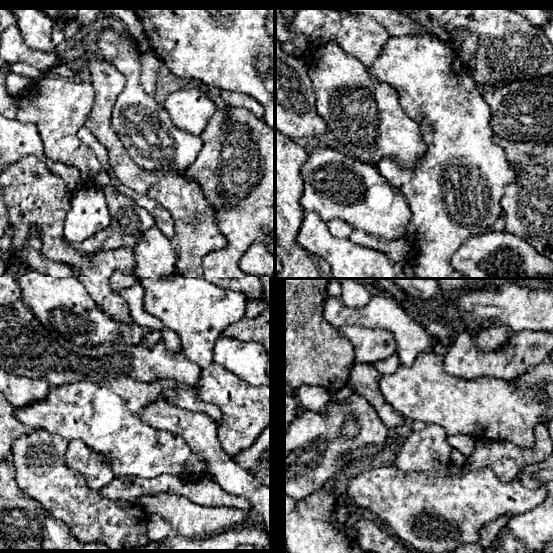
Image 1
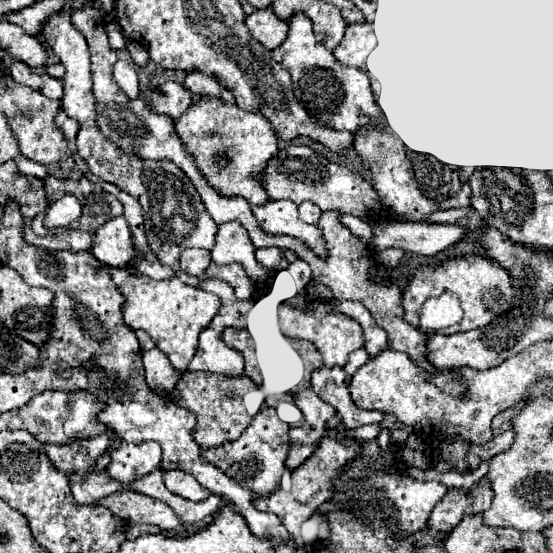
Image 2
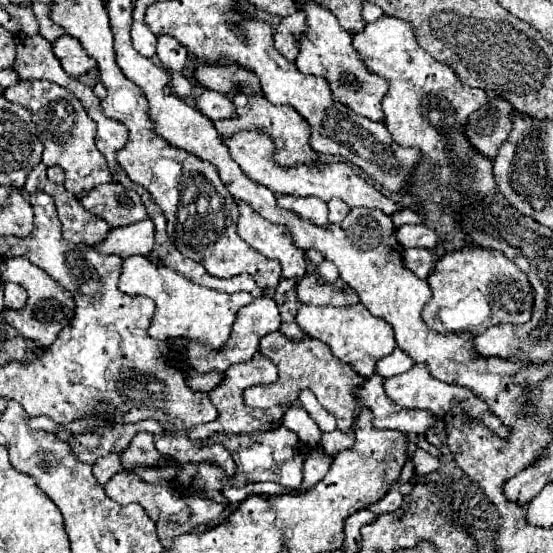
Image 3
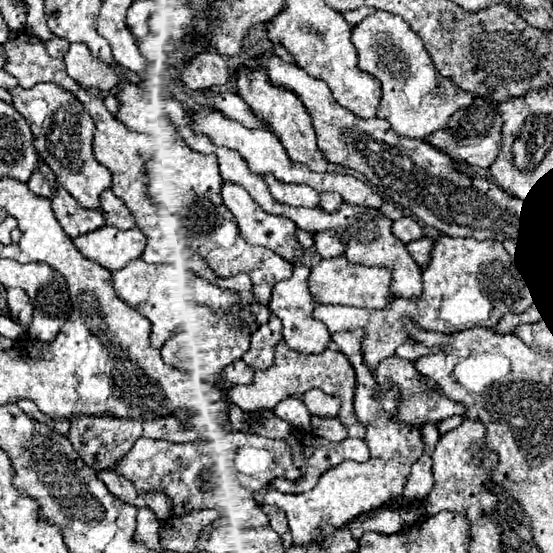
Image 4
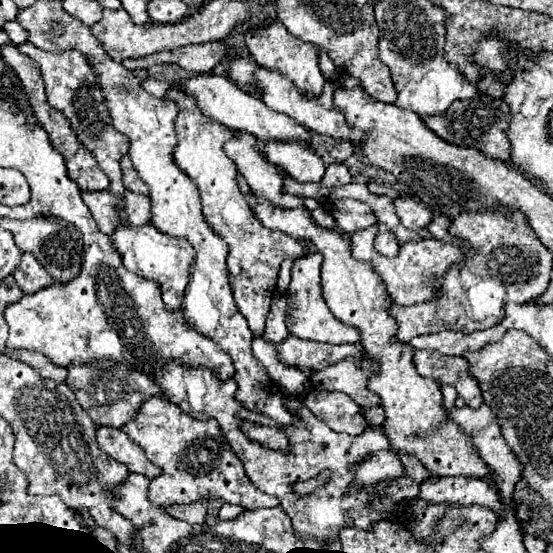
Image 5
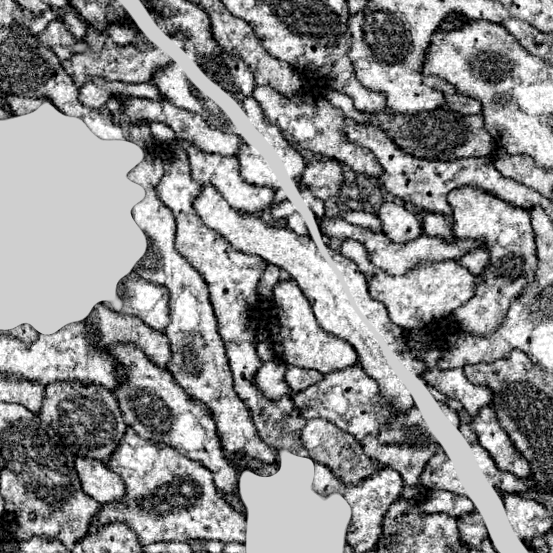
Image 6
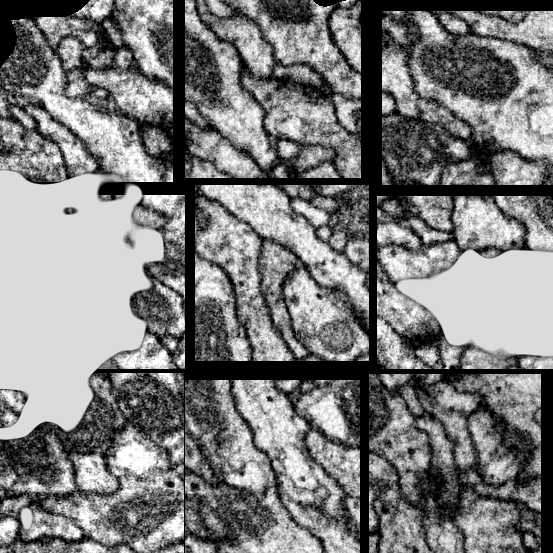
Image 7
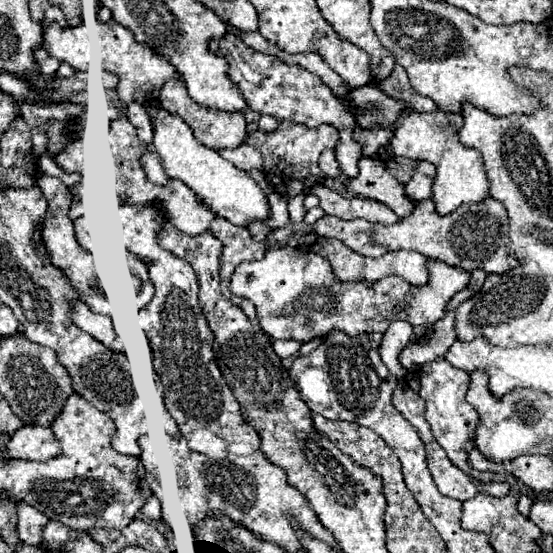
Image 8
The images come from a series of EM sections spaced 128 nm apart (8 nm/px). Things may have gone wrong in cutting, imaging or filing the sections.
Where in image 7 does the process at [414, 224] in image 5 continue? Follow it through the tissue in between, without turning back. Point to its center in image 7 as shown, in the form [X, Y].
[391, 233]

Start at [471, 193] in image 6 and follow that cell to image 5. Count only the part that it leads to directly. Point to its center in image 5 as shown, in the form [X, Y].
[507, 263]

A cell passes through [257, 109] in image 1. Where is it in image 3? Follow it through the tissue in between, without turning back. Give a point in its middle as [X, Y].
[222, 79]

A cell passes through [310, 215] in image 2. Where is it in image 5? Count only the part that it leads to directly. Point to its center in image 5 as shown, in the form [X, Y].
[336, 174]

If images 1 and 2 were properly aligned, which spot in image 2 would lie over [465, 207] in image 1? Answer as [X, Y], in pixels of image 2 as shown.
[436, 195]

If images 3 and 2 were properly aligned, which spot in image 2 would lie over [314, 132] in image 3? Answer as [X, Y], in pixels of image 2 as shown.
[284, 131]

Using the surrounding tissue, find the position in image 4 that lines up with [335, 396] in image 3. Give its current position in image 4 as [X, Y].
[335, 392]

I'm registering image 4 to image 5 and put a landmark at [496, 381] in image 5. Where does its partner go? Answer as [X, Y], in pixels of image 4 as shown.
[488, 391]

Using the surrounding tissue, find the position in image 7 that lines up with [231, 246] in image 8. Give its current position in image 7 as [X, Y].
[262, 258]

